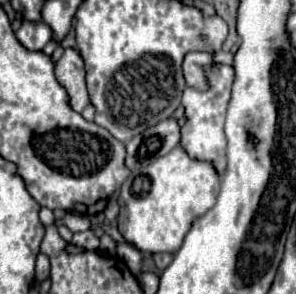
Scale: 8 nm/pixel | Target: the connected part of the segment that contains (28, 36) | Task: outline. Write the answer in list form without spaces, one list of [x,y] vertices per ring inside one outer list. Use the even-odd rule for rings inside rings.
[[[23,22],[17,30],[17,38],[27,50],[43,50],[43,46],[53,38],[53,32],[45,22]]]

